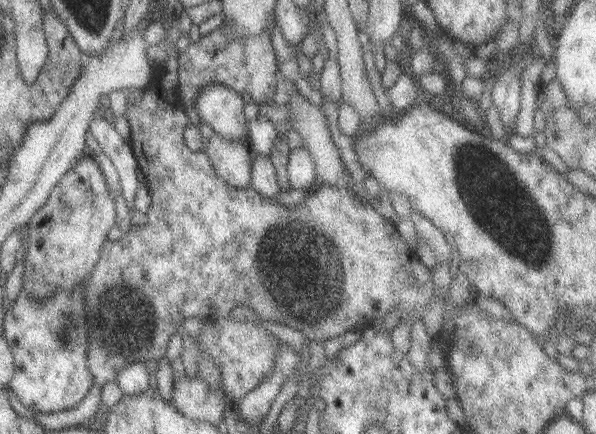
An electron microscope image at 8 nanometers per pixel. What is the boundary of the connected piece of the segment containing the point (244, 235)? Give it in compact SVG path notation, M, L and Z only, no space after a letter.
M171 51L155 68L146 88L142 92L131 92L127 95L127 102L128 100L137 100L133 104L128 102L127 110L123 113L130 130L128 145L135 157L136 166L144 176L143 184L147 187L151 203L129 238L120 239L117 244L108 240L103 242L99 258L84 280L83 302L85 302L85 316L87 316L87 371L91 373L93 383L99 387L106 382L115 383L117 373L129 367L131 363L144 363L147 360L158 363L166 352L169 337L176 332L185 318L225 317L235 307L250 308L260 322L273 323L283 328L299 331L307 342L323 342L326 339L334 339L355 326L358 329L359 326L363 327L368 323L380 324L384 315L393 311L395 311L395 315L399 315L398 322L400 324L411 326L413 322L421 321L423 308L435 296L431 267L416 259L414 249L397 234L394 225L375 212L370 202L362 203L353 192L345 190L343 187L319 185L314 191L308 191L299 205L288 208L274 199L263 198L251 186L241 189L229 186L215 174L208 156L202 149L193 151L183 143L181 133L189 121L179 104L177 67L178 52Z

